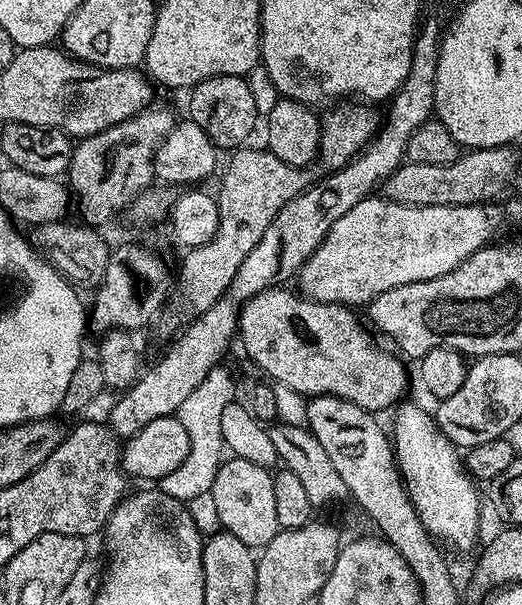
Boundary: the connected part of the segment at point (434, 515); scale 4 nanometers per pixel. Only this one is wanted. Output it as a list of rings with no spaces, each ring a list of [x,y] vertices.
[[[405,404],[396,406],[392,414],[393,429],[391,425],[393,452],[401,470],[401,480],[405,482],[415,511],[431,536],[446,546],[469,549],[477,541],[477,524],[481,521],[478,482],[466,469],[458,446],[437,424],[436,416],[421,405]]]

